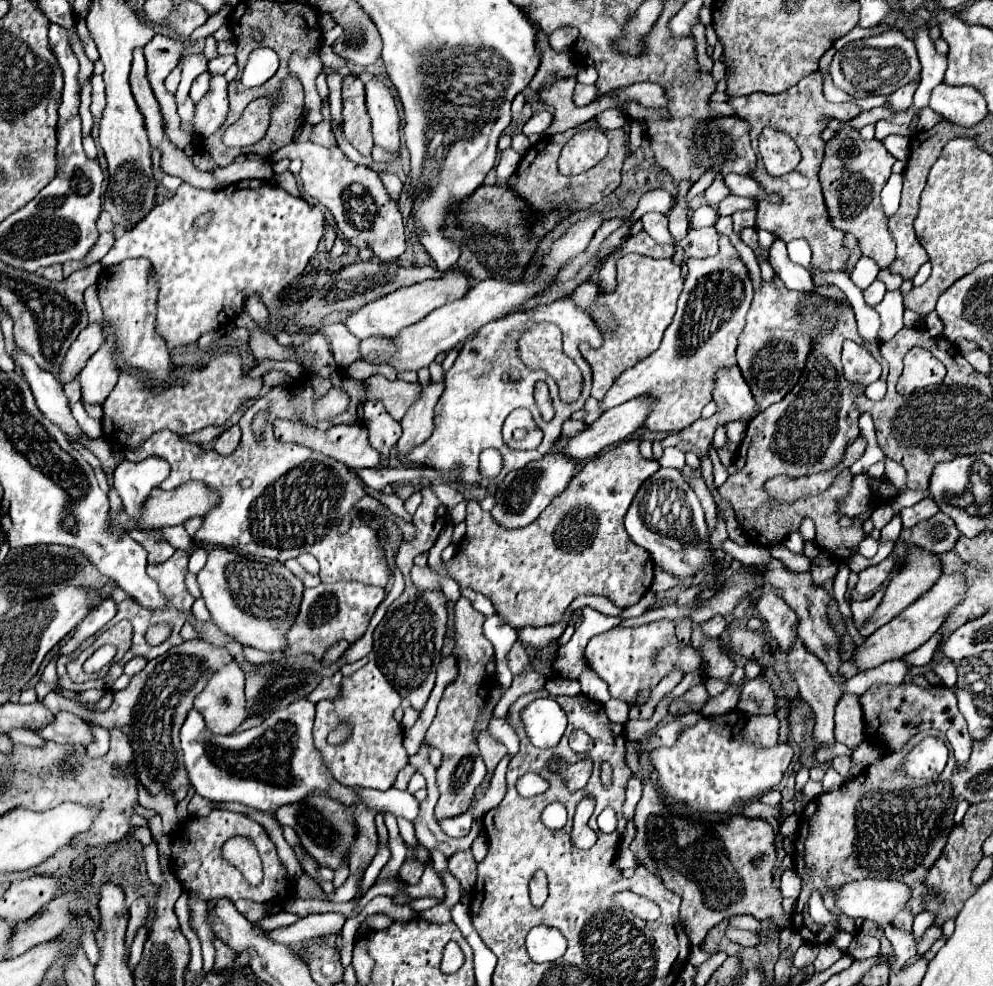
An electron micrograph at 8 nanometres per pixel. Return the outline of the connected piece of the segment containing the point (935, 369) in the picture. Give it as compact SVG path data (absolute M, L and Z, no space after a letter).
M911 348L903 363L903 372L897 382L899 394L911 394L913 390L941 384L945 378L945 366L925 348Z

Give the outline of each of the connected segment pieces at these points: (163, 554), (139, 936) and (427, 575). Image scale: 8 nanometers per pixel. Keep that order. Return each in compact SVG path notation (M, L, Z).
M137 530L129 532L129 536L149 552L149 564L159 564L175 552L175 548L165 540L161 530Z
M141 926L131 942L131 948L129 948L129 960L131 960L131 970L135 968L135 964L141 960L141 952L143 952L143 942L147 938L147 926Z
M415 566L413 570L411 570L411 580L413 580L413 584L417 586L417 588L429 588L429 590L433 590L433 588L439 588L439 582L437 582L437 574L431 570L431 568L419 568L419 566Z

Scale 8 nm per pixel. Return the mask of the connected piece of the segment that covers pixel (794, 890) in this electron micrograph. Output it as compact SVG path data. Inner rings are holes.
M794 869L787 870L783 873L780 881L780 892L782 896L790 897L795 900L799 897L802 889L801 878Z

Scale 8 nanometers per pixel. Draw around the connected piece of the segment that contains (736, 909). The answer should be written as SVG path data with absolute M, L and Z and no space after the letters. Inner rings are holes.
M643 778L643 784L643 798L635 810L635 838L629 848L639 864L655 874L665 888L683 898L679 924L685 928L693 948L701 946L713 926L731 916L749 914L781 930L791 926L791 916L781 908L781 894L773 886L777 854L775 832L769 822L733 816L727 824L693 824L669 812L649 778ZM755 858L761 858L761 862L753 864Z

